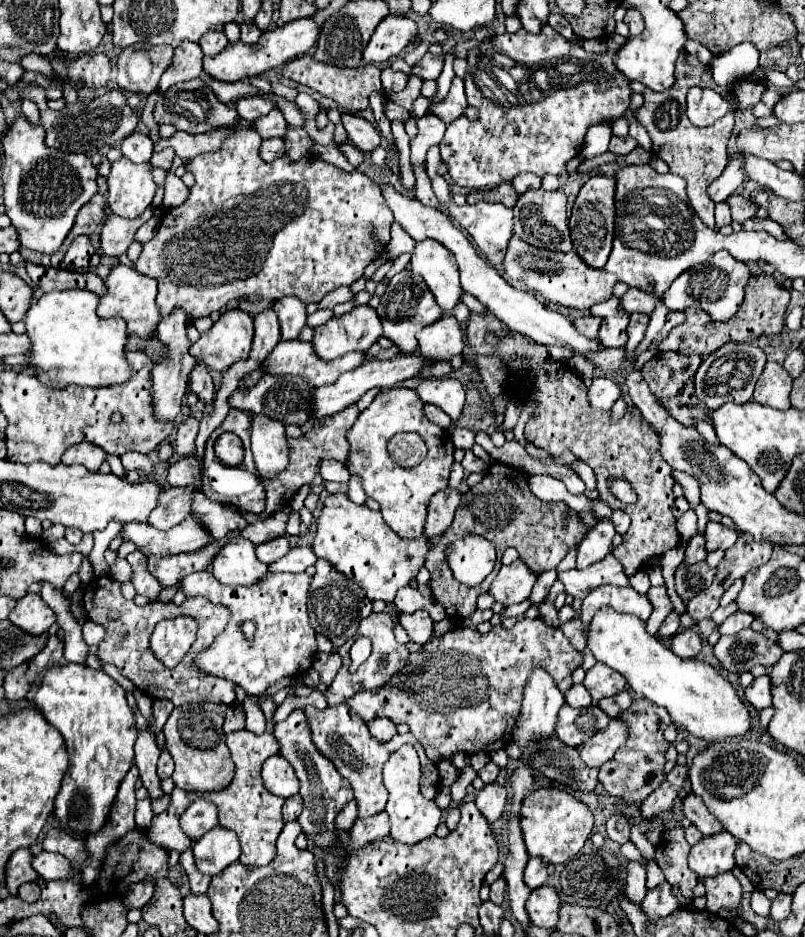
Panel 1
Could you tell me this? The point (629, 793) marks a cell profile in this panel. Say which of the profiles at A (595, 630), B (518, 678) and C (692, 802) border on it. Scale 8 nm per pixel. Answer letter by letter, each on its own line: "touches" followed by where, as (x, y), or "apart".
A: touches (658, 706)
B: apart
C: apart

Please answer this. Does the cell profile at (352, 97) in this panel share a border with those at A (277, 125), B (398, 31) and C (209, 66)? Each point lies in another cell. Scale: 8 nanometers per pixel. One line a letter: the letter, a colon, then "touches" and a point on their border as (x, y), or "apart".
A: apart
B: touches (370, 63)
C: touches (293, 58)

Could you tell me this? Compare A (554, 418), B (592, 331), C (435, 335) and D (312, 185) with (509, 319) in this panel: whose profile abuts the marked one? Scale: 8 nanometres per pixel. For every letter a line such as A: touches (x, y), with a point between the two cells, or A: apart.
A: touches (515, 331)
B: touches (580, 332)
C: apart
D: touches (386, 202)

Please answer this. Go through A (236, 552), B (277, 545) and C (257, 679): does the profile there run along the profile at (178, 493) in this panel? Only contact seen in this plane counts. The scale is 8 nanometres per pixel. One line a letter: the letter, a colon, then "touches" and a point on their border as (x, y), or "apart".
A: apart
B: apart
C: apart

